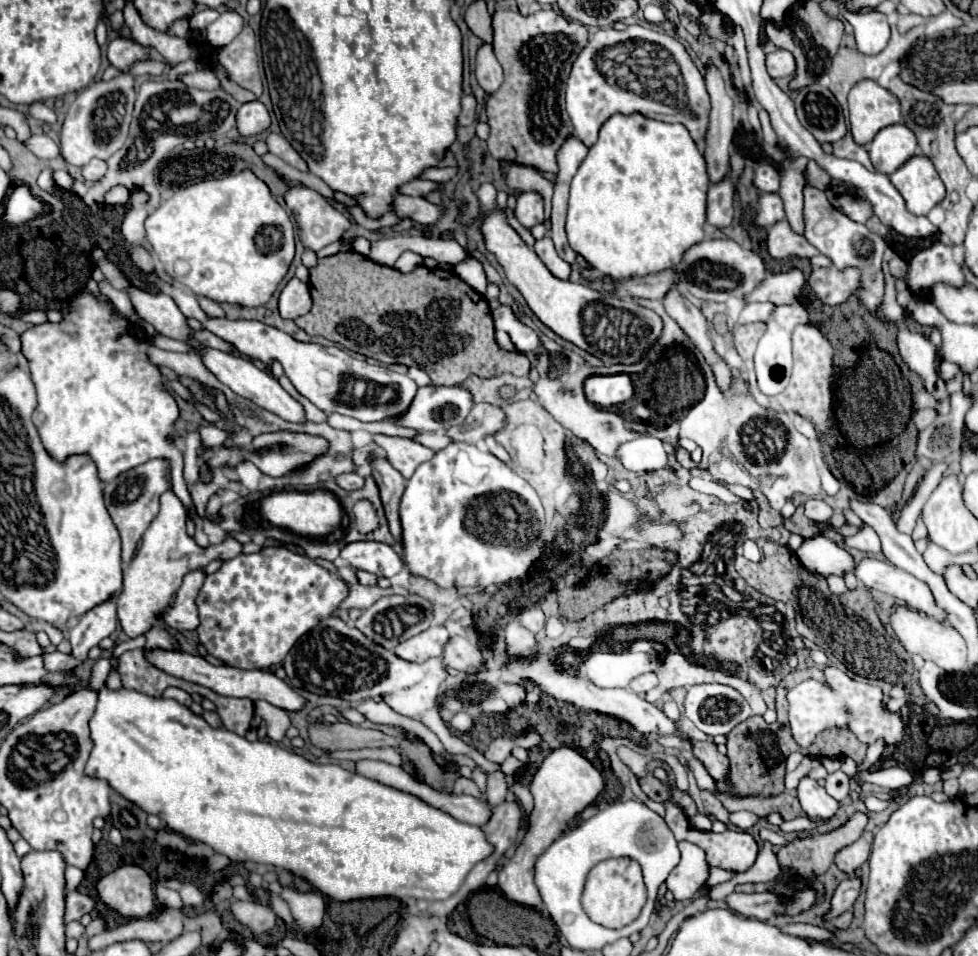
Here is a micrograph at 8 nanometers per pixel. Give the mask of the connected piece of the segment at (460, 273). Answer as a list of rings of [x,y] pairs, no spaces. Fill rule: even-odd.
[[[465,247],[465,253],[467,253],[467,257],[455,265],[455,273],[473,291],[485,295],[487,293],[487,275],[485,275],[483,263],[479,259],[475,259],[467,247]]]

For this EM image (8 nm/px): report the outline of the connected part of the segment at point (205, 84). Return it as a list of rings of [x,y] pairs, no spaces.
[[[195,71],[195,73],[185,73],[179,75],[179,79],[189,85],[189,87],[197,87],[197,89],[217,89],[219,81],[215,77],[213,71]]]

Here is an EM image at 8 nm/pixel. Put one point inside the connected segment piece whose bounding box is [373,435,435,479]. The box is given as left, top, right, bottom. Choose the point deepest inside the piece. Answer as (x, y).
(405, 455)

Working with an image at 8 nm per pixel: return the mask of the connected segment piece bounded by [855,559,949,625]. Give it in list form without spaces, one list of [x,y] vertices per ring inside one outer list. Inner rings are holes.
[[[863,559],[855,567],[855,575],[857,575],[859,583],[865,585],[867,589],[887,593],[887,595],[907,603],[909,607],[923,611],[931,619],[935,619],[943,625],[949,625],[947,611],[937,605],[931,587],[925,581],[913,577],[911,573],[897,569],[895,565],[885,563],[885,561]]]

